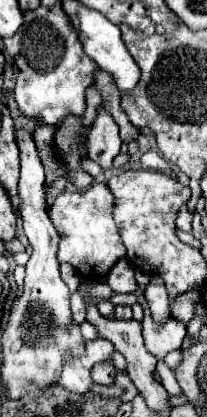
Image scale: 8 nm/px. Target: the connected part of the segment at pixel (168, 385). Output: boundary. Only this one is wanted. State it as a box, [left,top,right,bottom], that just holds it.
[156,360,182,395]

